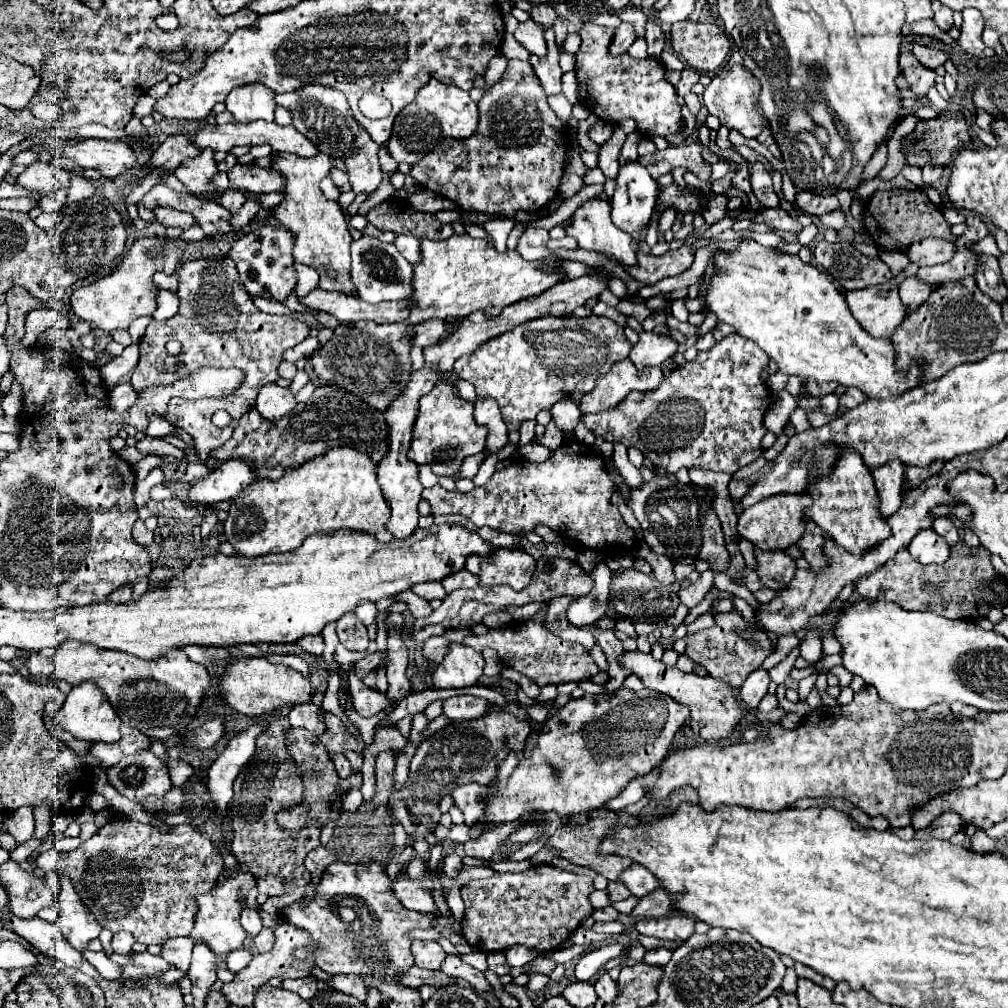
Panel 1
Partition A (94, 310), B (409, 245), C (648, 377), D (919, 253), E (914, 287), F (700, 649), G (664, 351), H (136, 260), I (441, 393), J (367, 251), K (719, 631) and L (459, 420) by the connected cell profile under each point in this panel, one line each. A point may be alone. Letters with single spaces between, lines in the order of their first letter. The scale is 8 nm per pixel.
A H
B
C
D
E
F K
G
I L
J

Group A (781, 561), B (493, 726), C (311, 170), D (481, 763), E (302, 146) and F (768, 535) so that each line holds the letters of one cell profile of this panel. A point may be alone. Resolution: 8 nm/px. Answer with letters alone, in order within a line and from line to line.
A
B D
C
E
F

